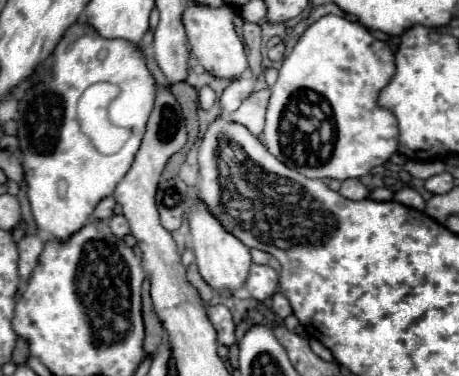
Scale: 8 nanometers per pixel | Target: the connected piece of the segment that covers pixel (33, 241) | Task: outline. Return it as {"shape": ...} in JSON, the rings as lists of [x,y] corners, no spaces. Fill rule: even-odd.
{"shape":[[[25,235],[19,243],[17,243],[17,249],[19,249],[19,275],[23,279],[29,279],[33,267],[37,265],[37,259],[43,251],[43,239],[39,235]]]}

